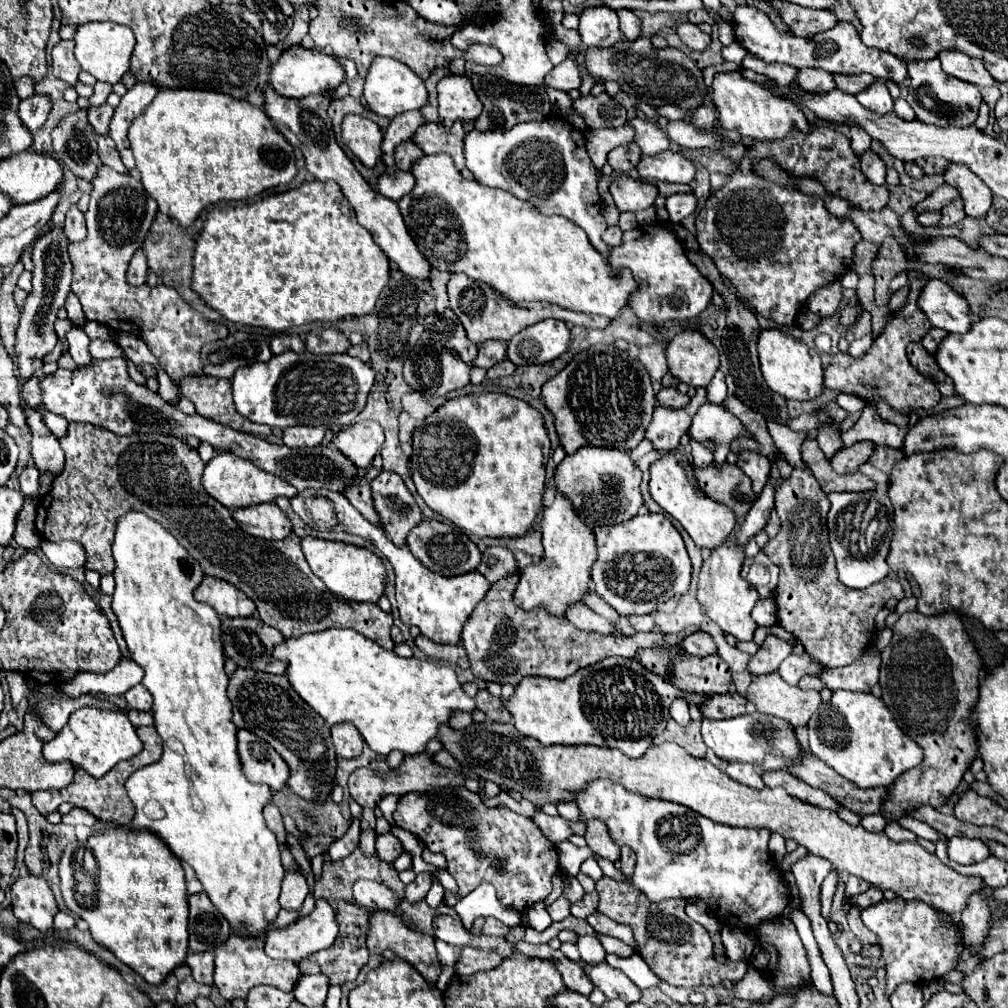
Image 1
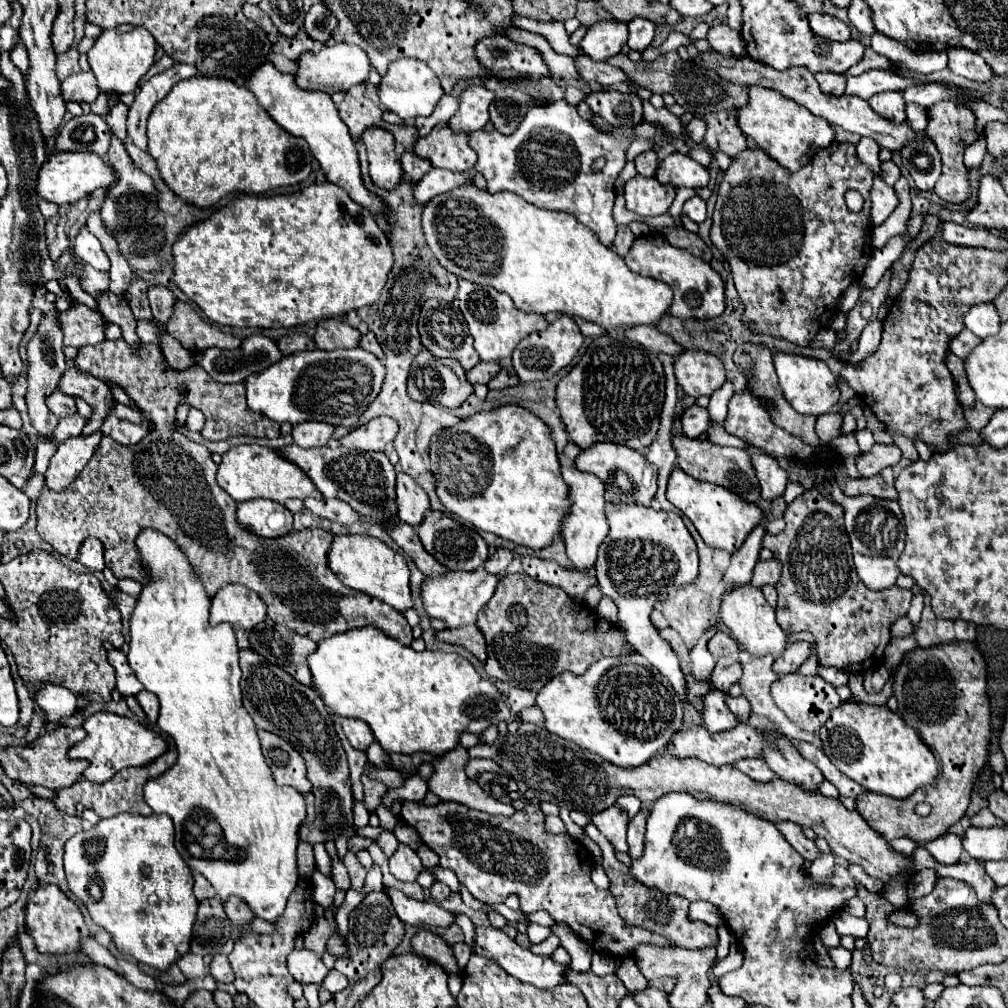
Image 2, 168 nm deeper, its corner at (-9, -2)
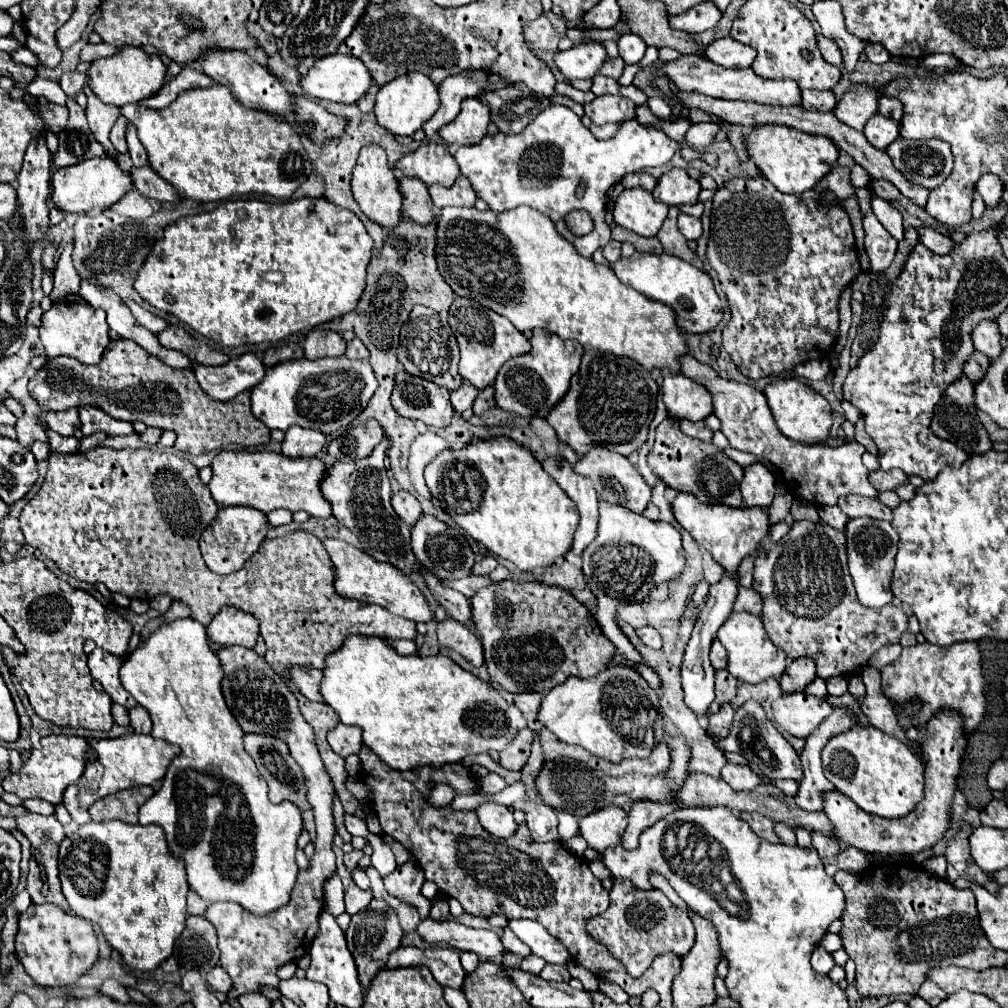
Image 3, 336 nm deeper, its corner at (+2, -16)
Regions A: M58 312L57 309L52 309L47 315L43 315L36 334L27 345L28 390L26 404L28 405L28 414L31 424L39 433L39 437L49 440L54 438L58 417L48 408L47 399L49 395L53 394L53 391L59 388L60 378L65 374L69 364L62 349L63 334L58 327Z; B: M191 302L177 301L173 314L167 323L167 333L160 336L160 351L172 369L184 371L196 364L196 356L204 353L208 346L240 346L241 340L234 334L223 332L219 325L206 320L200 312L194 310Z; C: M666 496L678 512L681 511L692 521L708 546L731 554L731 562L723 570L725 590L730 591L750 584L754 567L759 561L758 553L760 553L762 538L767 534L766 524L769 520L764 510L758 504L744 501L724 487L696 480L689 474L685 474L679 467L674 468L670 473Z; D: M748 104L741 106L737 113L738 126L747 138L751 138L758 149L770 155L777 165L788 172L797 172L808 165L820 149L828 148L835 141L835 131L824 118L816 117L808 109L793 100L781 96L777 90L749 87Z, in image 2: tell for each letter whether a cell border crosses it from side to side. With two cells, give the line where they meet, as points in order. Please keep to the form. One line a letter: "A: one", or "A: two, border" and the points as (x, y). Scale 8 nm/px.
A: one
B: two, border (166, 333), (169, 333), (195, 356)
C: two, border (765, 517), (751, 530), (740, 547), (731, 554)
D: one

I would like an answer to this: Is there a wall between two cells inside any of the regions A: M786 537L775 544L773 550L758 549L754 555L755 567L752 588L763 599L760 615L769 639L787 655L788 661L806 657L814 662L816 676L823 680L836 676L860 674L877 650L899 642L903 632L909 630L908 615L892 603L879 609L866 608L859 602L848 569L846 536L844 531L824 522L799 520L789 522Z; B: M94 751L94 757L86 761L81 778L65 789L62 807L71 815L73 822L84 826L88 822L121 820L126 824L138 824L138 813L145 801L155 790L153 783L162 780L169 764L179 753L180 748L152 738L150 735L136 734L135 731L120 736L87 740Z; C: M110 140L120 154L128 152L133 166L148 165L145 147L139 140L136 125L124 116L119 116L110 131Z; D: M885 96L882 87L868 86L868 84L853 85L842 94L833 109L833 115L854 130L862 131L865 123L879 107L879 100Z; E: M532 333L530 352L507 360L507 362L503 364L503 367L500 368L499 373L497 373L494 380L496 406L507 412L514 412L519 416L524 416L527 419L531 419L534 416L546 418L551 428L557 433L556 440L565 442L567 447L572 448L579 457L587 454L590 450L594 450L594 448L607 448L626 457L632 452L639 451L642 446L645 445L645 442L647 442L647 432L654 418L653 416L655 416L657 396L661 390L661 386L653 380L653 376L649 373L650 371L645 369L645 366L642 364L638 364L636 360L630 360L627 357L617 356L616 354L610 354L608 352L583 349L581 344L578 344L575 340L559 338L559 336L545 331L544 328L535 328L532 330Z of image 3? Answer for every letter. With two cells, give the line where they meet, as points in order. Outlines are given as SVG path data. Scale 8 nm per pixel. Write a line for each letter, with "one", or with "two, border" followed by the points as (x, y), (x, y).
A: one
B: two, border (151, 785), (141, 784), (120, 789), (97, 799), (87, 808), (89, 817), (92, 820)
C: two, border (128, 121), (124, 132), (125, 146), (128, 151)
D: one
E: two, border (584, 349), (580, 357), (578, 370), (569, 381), (567, 390), (548, 411), (546, 417)

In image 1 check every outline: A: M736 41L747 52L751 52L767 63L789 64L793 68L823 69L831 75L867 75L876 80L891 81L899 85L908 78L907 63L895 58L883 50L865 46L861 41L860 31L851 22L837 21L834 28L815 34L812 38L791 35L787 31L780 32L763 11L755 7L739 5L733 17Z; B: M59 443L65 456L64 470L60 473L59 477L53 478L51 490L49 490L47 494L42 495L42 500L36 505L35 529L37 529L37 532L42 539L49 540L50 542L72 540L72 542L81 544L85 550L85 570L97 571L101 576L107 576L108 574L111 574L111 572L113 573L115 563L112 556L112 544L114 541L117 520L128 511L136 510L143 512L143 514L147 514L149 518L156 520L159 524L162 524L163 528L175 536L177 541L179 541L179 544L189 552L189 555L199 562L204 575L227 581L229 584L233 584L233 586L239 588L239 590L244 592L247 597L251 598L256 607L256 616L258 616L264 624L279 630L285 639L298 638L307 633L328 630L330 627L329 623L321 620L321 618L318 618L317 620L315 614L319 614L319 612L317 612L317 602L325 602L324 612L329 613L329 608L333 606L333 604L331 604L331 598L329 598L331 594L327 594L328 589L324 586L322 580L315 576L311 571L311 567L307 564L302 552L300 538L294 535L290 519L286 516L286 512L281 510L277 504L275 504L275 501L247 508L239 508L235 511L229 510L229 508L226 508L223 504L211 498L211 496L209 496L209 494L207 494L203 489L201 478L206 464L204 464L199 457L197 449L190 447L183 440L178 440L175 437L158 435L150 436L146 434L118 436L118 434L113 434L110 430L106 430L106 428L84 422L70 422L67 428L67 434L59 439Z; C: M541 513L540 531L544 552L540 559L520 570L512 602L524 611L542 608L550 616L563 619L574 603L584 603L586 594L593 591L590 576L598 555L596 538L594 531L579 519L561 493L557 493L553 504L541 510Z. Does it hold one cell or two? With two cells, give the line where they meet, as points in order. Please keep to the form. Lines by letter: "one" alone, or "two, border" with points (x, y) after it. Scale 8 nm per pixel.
A: one
B: two, border (232, 511), (232, 519), (246, 533), (256, 537), (278, 540), (287, 535), (293, 535)
C: one

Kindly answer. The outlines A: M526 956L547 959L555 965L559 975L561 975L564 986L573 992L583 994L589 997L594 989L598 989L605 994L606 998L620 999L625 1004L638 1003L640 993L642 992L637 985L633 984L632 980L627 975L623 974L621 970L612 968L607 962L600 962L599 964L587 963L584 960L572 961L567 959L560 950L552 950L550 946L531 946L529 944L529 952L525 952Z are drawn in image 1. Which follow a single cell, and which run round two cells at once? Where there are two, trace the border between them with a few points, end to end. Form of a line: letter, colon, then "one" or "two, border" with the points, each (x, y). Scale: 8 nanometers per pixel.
A: two, border (578, 961), (578, 965), (594, 988)

